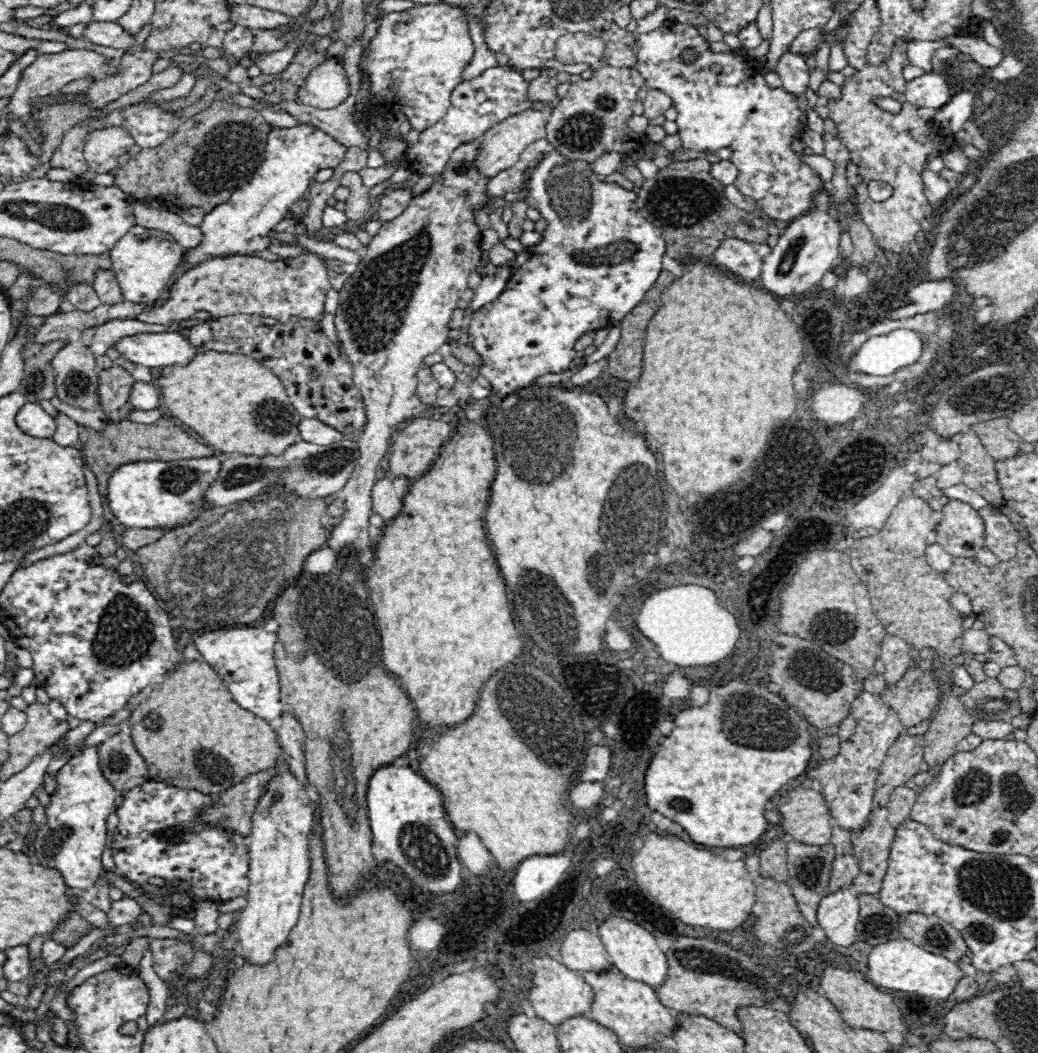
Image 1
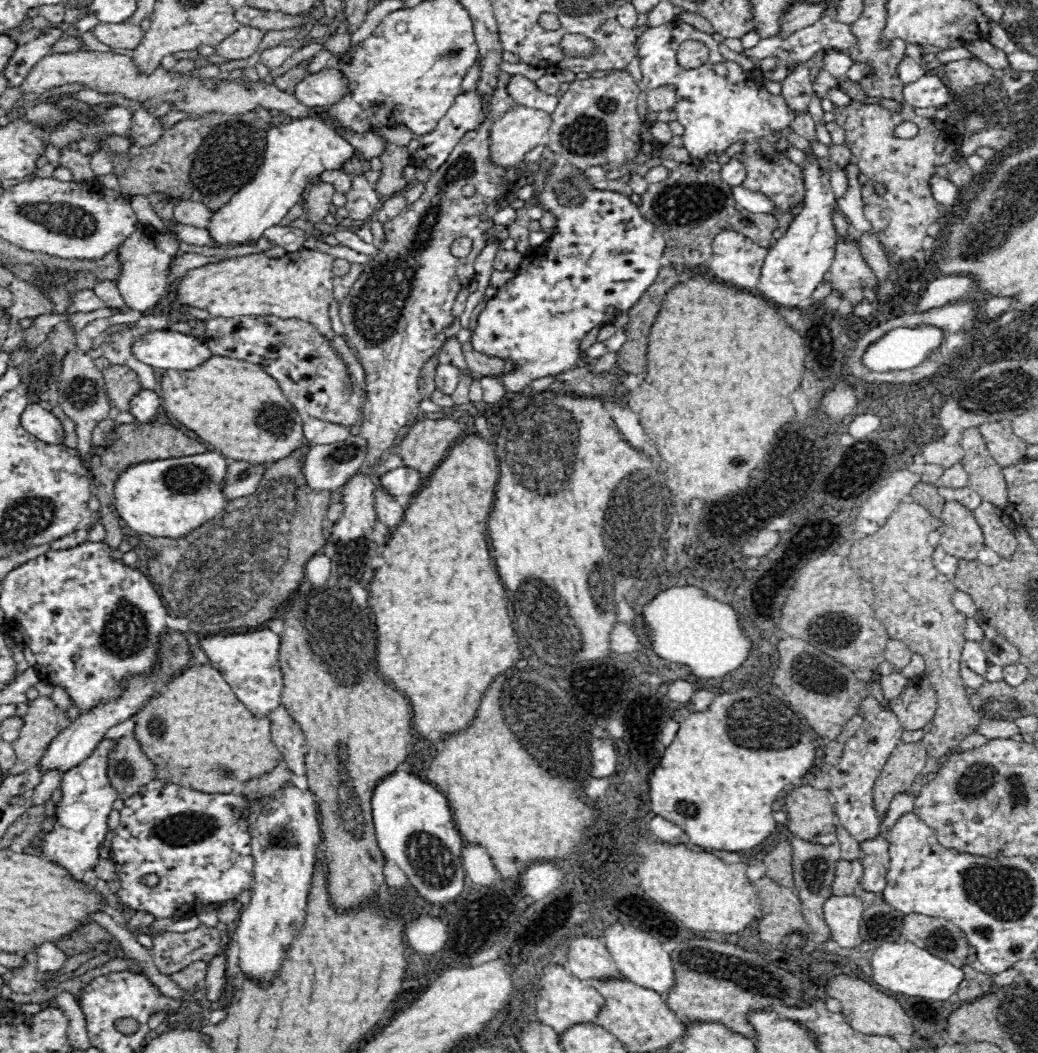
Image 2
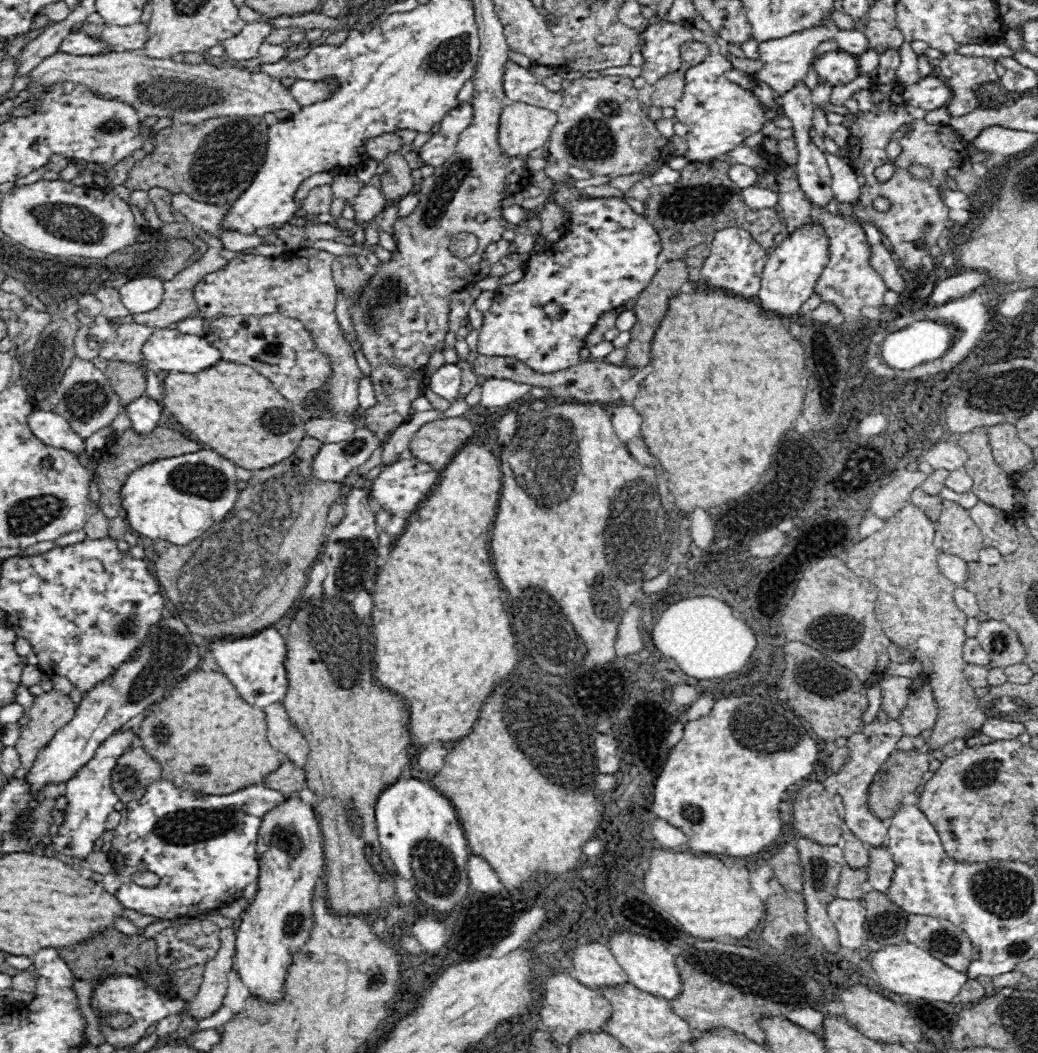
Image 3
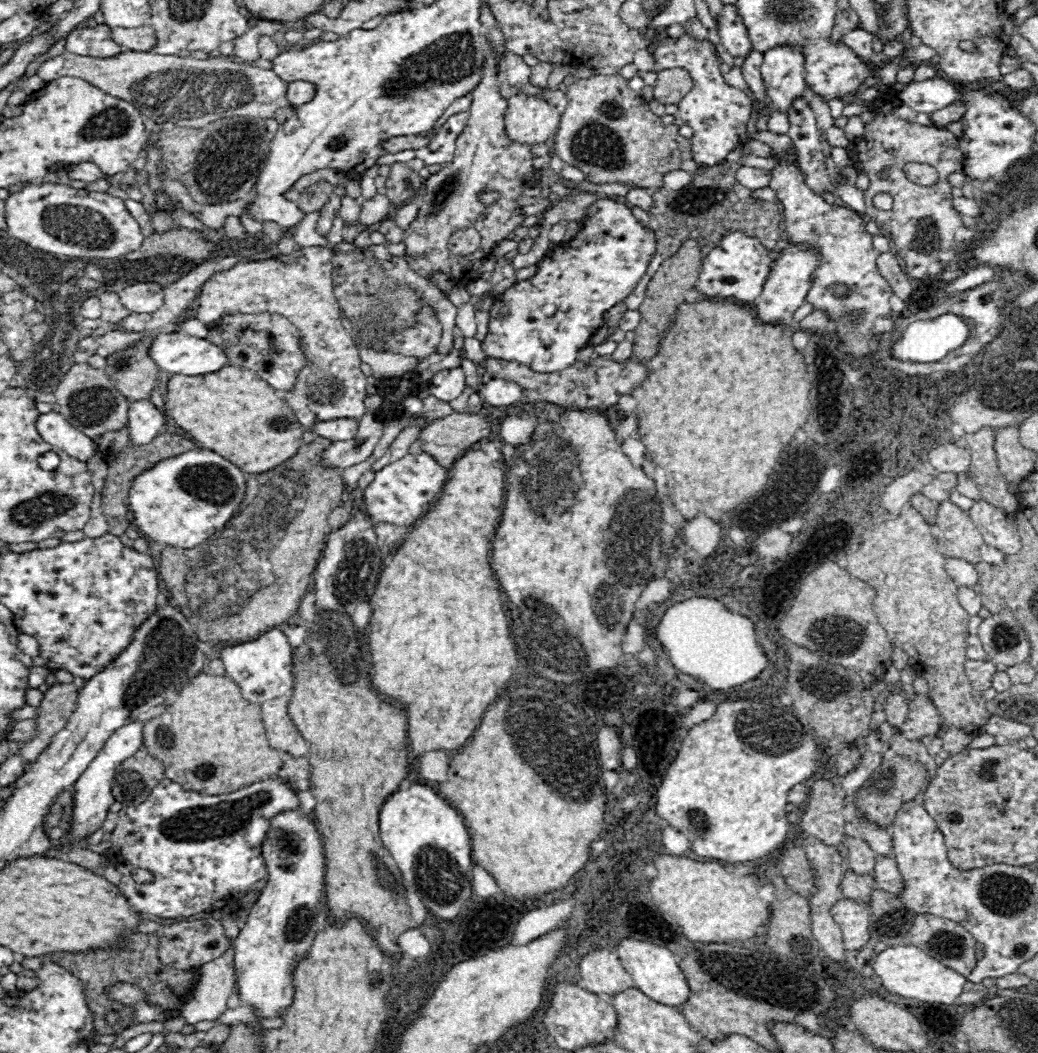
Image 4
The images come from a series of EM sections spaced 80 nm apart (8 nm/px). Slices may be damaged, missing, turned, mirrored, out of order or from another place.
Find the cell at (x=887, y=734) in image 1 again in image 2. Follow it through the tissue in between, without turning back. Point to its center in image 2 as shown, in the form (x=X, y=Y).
(x=864, y=756)

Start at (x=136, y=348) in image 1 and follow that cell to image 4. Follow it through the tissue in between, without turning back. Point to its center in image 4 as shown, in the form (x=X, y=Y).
(x=178, y=354)

